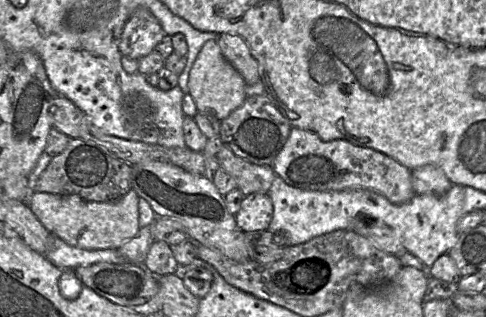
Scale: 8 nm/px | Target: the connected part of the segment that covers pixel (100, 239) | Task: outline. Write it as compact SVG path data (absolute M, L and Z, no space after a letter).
M131 189L124 196L109 202L86 201L78 195L57 195L47 192L33 192L28 205L42 225L54 236L67 244L83 249L118 249L123 243L132 239L139 231L139 196Z

